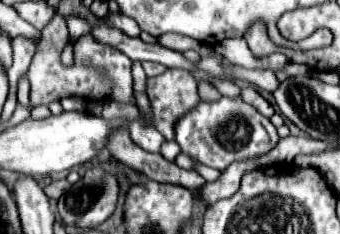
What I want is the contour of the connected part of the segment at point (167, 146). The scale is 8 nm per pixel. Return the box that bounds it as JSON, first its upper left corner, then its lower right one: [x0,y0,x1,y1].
[161,140,181,162]

